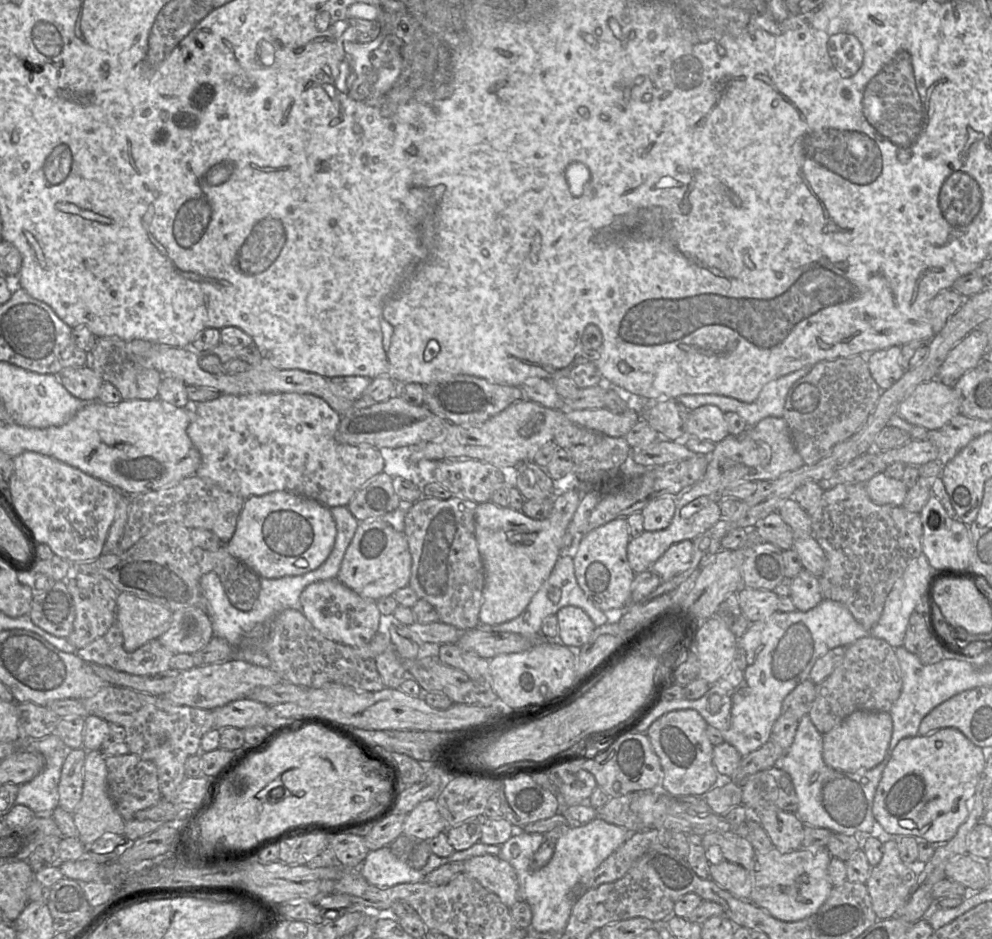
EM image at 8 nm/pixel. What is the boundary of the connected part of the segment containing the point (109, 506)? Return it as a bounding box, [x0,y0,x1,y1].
[8,451,121,563]

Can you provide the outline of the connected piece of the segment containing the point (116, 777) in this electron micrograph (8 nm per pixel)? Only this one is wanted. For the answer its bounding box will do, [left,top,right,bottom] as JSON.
[106,753,162,820]

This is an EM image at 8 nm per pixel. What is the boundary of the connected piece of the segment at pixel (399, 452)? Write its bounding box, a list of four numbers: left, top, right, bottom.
[378,446,425,487]

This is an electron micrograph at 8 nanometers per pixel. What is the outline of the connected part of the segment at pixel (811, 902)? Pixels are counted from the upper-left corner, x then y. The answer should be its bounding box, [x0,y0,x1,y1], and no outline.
[750,847,833,922]

